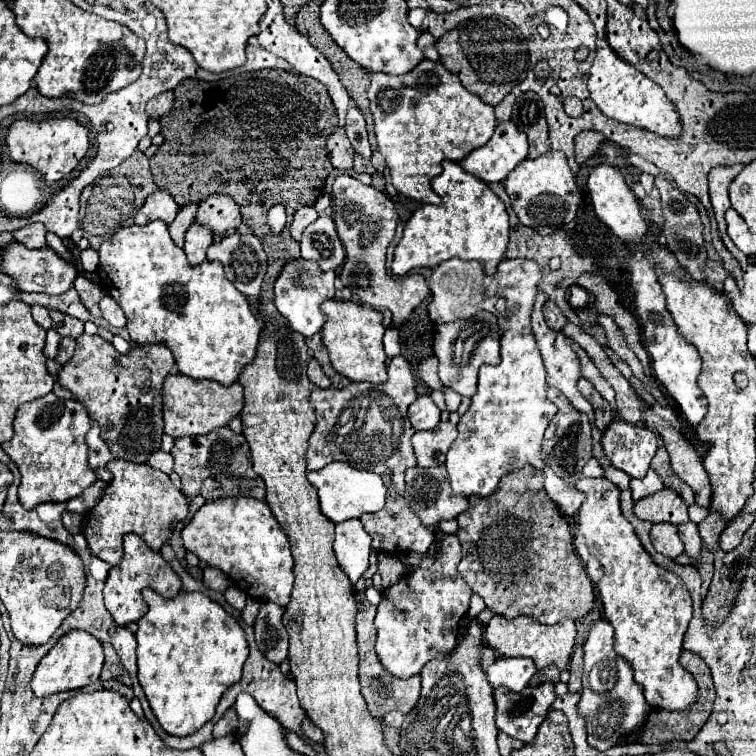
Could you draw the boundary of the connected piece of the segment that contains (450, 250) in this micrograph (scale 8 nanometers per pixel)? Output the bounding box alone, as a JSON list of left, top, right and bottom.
[391,161,509,275]

